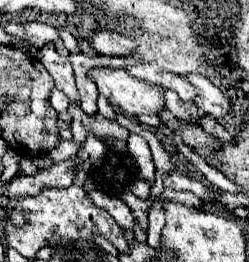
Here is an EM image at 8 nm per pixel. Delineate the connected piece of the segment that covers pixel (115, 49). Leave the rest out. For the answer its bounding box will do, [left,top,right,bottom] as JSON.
[92,30,134,56]

